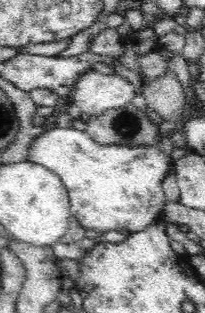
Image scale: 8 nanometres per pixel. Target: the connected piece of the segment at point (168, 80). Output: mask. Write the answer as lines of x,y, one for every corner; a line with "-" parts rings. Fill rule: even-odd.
168,72
162,78
143,80
143,96
147,107
167,122
178,122
187,98
177,74

